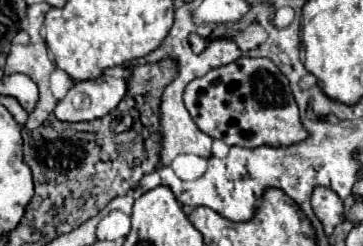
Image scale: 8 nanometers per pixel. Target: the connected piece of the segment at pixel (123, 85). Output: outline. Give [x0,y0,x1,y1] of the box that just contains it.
[55,75,129,123]

